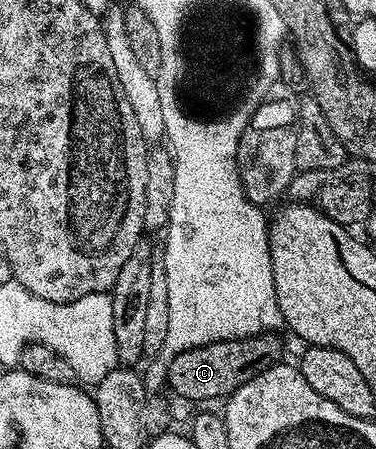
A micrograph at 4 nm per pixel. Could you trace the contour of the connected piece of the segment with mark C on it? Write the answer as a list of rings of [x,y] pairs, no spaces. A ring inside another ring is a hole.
[[[278,332],[258,333],[255,337],[218,341],[174,354],[167,365],[167,373],[165,369],[165,385],[171,388],[172,394],[184,396],[196,403],[215,401],[218,397],[226,399],[238,385],[249,383],[249,379],[261,375],[261,371],[284,360],[283,341],[279,336]]]

